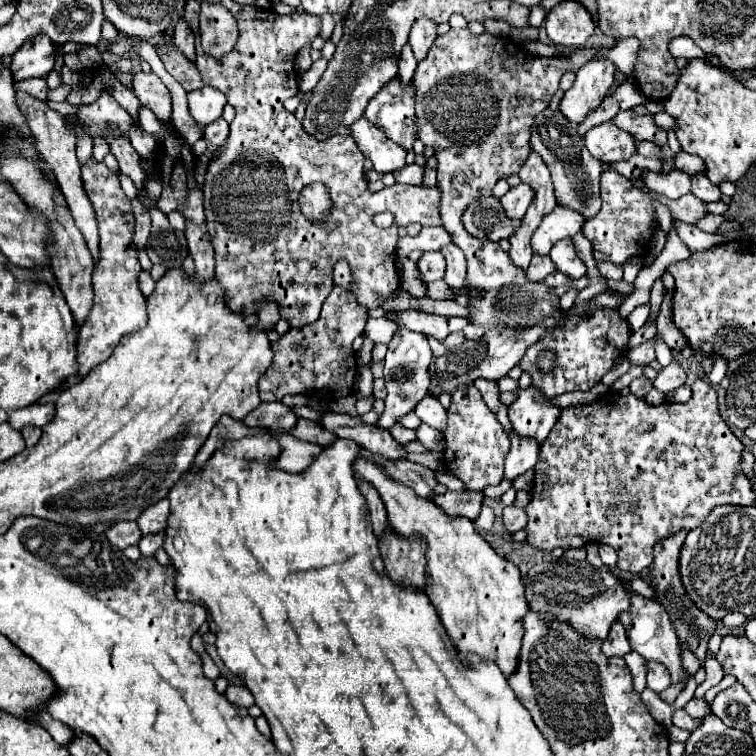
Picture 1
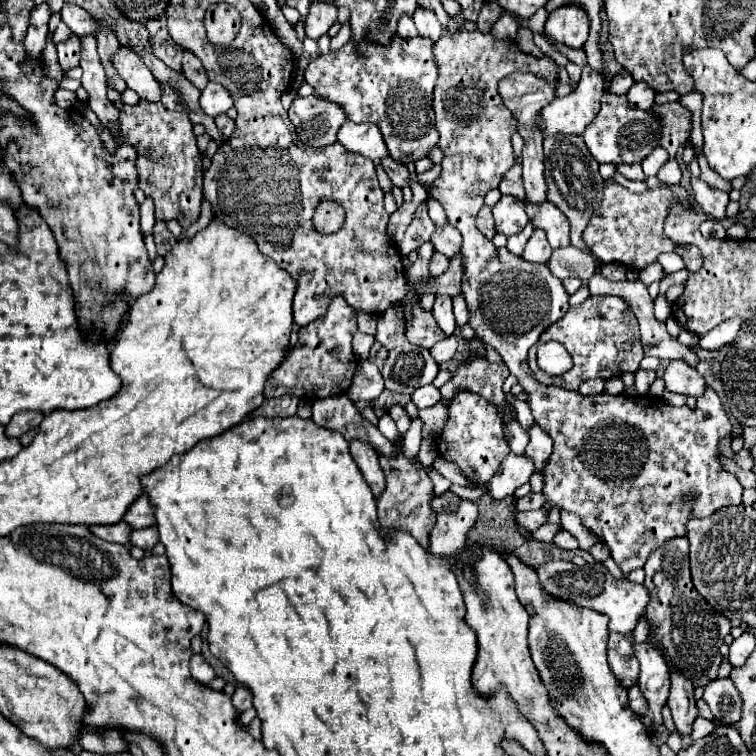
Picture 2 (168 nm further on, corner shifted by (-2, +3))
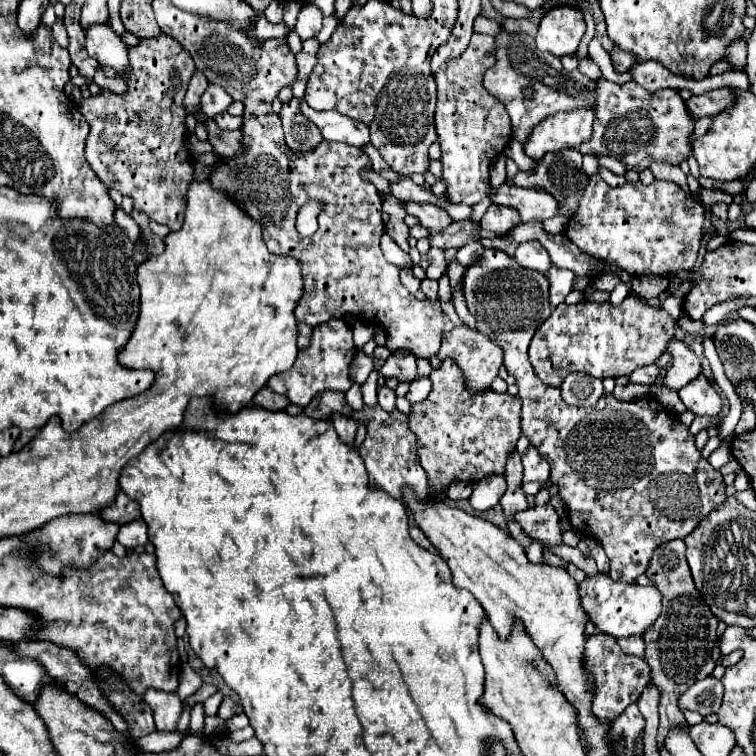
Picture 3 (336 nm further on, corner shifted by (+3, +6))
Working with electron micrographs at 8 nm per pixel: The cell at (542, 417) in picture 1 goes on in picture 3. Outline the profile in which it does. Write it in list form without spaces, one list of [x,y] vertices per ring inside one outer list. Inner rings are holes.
[[[530,447],[526,451],[526,455],[522,457],[522,465],[524,465],[524,483],[528,483],[528,481],[546,483],[548,481],[550,465],[548,465],[548,461],[544,461],[544,457],[534,447]]]

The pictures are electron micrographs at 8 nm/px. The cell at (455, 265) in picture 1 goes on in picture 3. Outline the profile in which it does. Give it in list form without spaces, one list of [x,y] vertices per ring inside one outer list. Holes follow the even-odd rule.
[[[402,201],[402,205],[404,205],[406,213],[412,213],[414,217],[418,217],[418,219],[420,219],[420,225],[424,225],[430,233],[444,231],[444,229],[452,223],[450,215],[448,215],[444,209],[440,209],[440,207],[432,205],[432,203]]]

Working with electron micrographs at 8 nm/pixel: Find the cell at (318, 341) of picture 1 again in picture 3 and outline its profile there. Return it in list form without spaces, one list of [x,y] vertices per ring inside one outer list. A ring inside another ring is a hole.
[[[334,319],[324,325],[316,325],[312,331],[312,345],[298,353],[296,363],[288,371],[274,375],[268,381],[268,387],[280,395],[286,395],[290,403],[306,407],[308,401],[312,401],[312,397],[316,397],[322,391],[328,391],[328,389],[348,391],[350,389],[352,379],[350,379],[348,367],[354,355],[356,355],[356,347],[352,341],[352,327],[344,319]]]

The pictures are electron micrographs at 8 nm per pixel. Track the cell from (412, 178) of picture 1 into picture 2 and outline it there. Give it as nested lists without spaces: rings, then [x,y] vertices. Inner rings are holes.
[[[385,158],[383,162],[383,168],[385,168],[385,172],[389,174],[389,178],[391,178],[391,182],[393,184],[397,184],[399,188],[403,188],[403,186],[409,186],[409,170],[407,170],[407,166],[405,164],[401,164],[401,162],[395,162],[393,158]]]

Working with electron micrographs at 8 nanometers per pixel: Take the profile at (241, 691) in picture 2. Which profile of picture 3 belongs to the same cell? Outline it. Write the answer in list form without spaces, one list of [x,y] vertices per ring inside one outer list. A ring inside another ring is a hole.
[[[224,697],[222,705],[220,705],[220,709],[218,709],[218,717],[226,721],[226,719],[230,719],[232,715],[238,715],[238,713],[242,713],[242,707],[240,707],[238,703],[234,703],[230,697]]]

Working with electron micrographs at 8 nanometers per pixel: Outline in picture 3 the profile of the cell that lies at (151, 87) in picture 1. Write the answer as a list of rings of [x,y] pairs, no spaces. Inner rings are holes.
[[[92,25],[86,33],[86,51],[100,65],[110,65],[116,73],[128,73],[128,49],[110,25]]]

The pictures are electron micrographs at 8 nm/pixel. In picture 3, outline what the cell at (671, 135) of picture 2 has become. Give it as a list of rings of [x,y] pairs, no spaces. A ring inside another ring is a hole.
[[[722,87],[708,91],[704,95],[694,95],[692,99],[686,101],[686,107],[694,119],[700,119],[706,115],[716,115],[732,107],[732,103],[734,103],[734,87]]]

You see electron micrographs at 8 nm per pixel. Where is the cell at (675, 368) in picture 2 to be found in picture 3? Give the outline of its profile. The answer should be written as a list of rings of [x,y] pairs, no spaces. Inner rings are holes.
[[[698,377],[696,381],[688,383],[680,391],[682,403],[698,417],[698,415],[708,415],[708,417],[718,417],[722,411],[722,401],[716,389],[710,385],[706,377]]]

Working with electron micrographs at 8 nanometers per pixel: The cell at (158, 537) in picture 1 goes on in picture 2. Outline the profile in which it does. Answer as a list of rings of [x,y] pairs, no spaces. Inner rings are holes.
[[[149,526],[145,530],[133,530],[133,534],[131,534],[131,544],[139,546],[141,550],[151,550],[157,542],[159,542],[157,526]]]

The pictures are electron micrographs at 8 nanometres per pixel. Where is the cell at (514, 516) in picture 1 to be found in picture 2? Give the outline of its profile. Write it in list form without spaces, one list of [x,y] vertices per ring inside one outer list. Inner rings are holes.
[[[535,510],[535,512],[517,512],[515,518],[517,518],[517,522],[519,522],[525,530],[535,530],[535,528],[539,528],[541,524],[547,522],[547,512],[541,512],[541,510]]]

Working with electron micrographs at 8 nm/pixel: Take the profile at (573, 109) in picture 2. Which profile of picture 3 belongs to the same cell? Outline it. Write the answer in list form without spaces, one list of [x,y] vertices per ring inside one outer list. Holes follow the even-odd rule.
[[[592,109],[556,113],[544,119],[540,125],[536,125],[528,141],[524,141],[524,153],[530,159],[540,161],[544,153],[576,149],[592,137],[592,121],[594,121]]]

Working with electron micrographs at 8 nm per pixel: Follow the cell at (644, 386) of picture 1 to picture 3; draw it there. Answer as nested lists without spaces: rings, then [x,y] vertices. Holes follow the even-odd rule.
[[[648,365],[644,369],[636,369],[636,373],[630,375],[630,381],[632,383],[642,383],[642,385],[652,385],[660,377],[660,373],[662,373],[662,369],[658,365]]]

